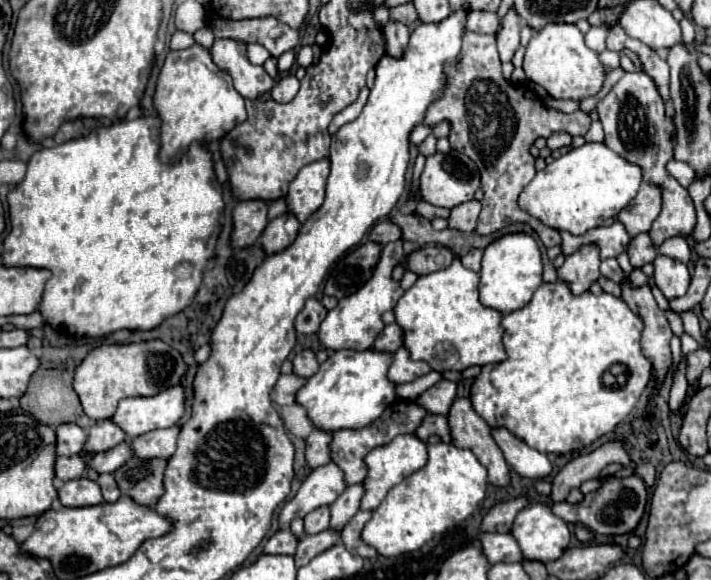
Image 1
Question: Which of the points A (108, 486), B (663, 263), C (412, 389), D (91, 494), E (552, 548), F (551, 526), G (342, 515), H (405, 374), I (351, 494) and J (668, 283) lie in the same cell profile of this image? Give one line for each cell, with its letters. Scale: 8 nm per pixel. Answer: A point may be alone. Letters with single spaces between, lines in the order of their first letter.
A
B J
C
D
E F
G I
H

